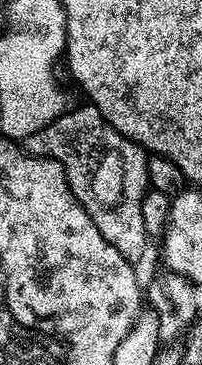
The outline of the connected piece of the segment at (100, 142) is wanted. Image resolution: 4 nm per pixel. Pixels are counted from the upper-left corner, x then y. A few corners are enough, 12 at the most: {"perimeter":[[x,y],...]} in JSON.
{"perimeter":[[97,107],[23,141],[126,259],[145,251],[146,152]]}

